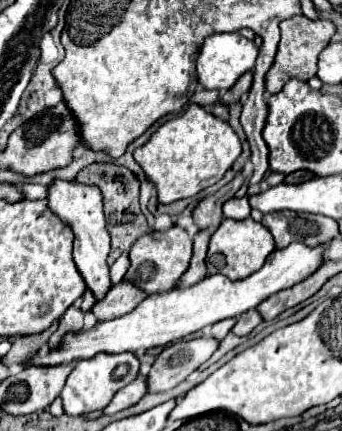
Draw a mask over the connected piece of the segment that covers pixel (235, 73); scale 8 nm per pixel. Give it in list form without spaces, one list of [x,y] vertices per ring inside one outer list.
[[[218,33],[212,37],[206,37],[200,55],[198,55],[198,81],[206,89],[230,89],[244,73],[254,69],[256,57],[258,57],[258,47],[252,39],[246,39],[242,35],[234,33]]]

